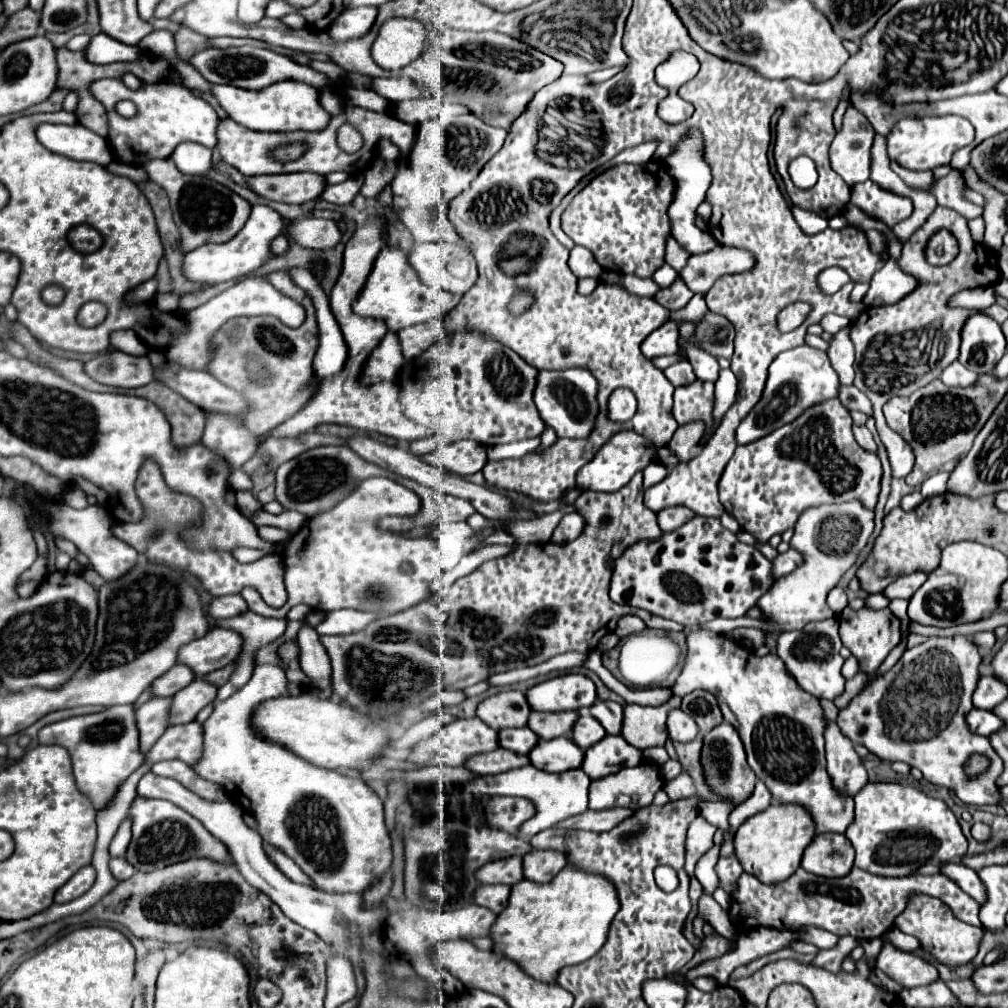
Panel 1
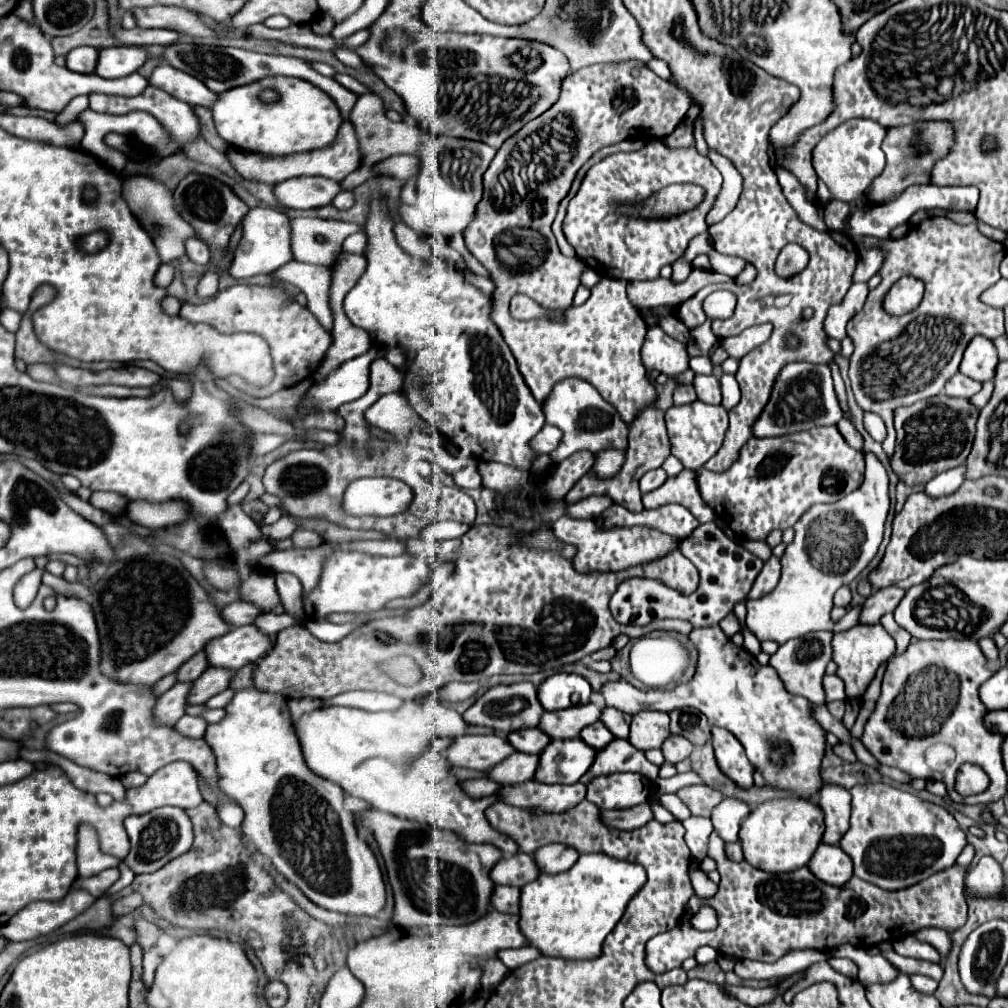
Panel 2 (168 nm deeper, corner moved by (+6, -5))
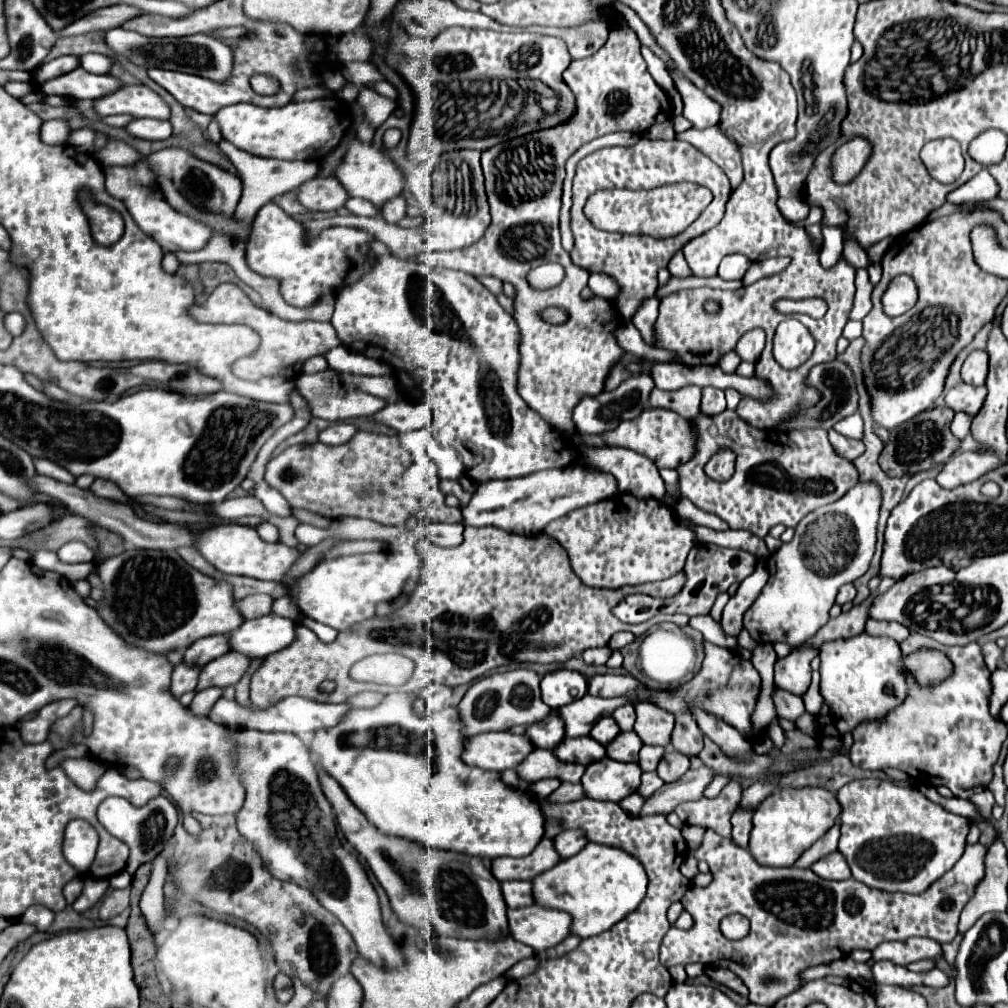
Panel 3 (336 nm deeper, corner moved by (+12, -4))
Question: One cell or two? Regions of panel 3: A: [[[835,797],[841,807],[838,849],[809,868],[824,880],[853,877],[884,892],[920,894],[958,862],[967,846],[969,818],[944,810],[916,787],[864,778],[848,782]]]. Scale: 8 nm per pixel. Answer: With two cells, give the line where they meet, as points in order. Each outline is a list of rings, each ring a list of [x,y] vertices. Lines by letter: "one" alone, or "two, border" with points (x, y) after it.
A: two, border (837, 851), (843, 855), (851, 876)

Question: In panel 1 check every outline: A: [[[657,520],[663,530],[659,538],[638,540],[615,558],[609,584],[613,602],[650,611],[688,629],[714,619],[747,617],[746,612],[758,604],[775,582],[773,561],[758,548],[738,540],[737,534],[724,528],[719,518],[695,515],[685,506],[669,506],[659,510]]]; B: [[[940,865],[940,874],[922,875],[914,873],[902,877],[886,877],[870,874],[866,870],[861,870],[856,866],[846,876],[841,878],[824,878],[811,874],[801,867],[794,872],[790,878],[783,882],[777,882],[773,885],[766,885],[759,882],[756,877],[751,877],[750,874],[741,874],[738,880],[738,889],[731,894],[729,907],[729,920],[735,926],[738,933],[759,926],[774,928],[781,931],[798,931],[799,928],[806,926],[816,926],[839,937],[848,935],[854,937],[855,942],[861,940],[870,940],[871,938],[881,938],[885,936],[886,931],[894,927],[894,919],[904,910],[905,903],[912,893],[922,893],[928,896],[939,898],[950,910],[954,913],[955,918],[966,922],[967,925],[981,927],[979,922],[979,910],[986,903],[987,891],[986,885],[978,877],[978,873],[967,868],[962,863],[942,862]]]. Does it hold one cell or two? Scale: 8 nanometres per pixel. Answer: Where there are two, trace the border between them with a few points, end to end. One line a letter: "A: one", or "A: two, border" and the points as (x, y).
A: two, border (694, 514), (676, 529), (663, 532)
B: two, border (941, 874), (949, 877), (980, 906)

